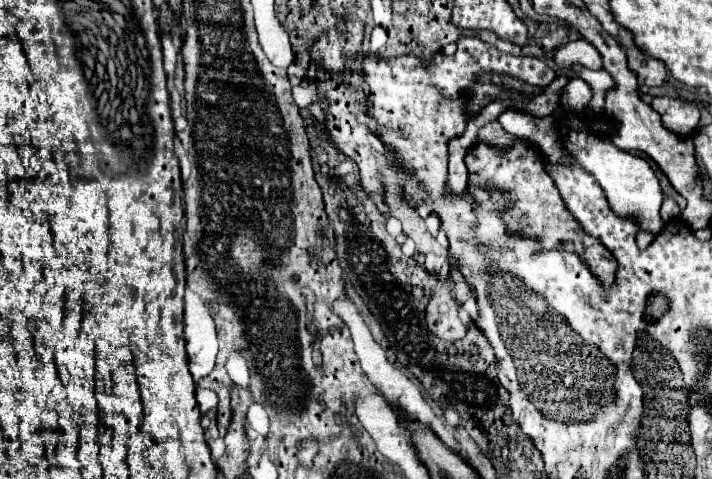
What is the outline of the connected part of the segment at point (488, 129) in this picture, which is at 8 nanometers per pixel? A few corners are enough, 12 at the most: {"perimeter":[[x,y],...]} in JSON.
{"perimeter":[[490,123],[480,129],[476,143],[504,149],[514,143],[514,137]]}

